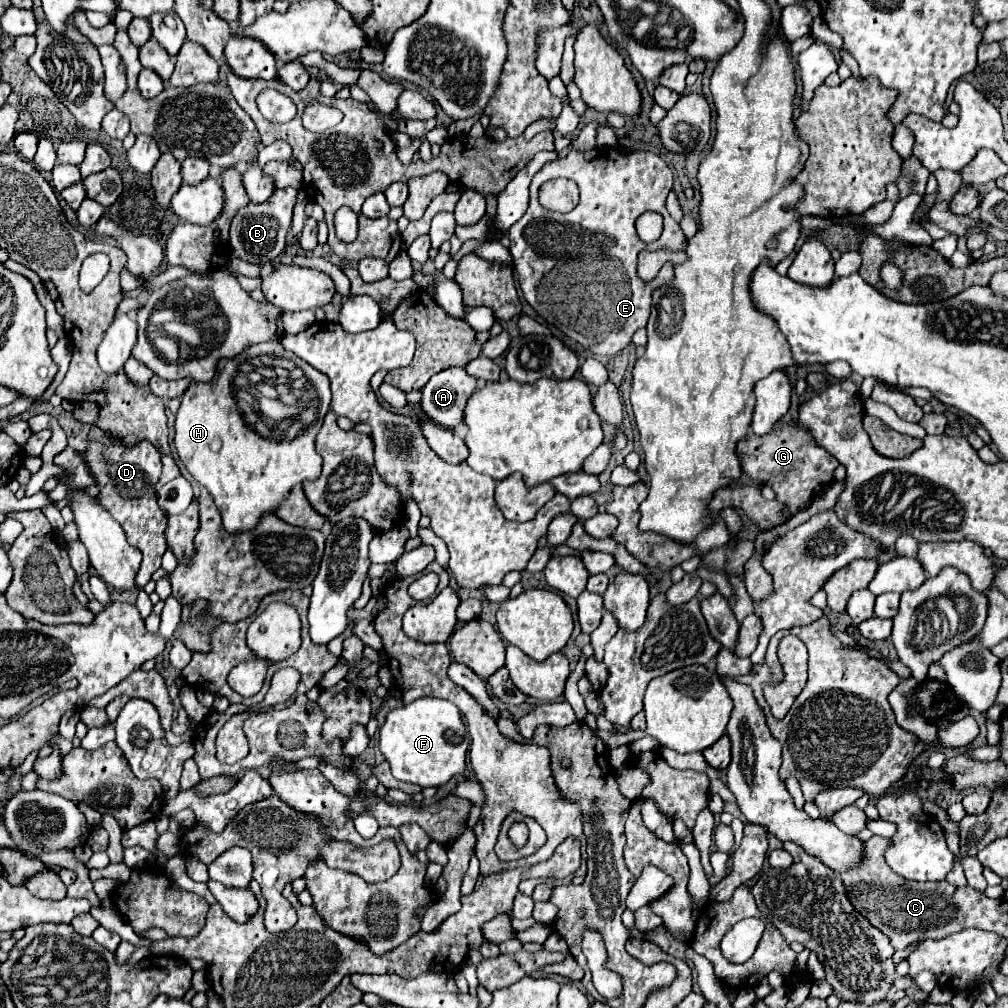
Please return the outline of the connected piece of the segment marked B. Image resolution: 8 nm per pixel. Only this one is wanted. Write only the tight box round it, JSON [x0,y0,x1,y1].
[229,188,297,264]

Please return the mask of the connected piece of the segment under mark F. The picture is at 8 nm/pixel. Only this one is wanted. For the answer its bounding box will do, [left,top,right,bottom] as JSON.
[379,698,469,786]

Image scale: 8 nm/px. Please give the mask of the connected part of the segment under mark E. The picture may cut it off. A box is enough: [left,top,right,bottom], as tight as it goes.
[509,148,685,356]

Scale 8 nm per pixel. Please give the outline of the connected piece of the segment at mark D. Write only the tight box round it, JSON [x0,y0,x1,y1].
[83,442,167,588]

